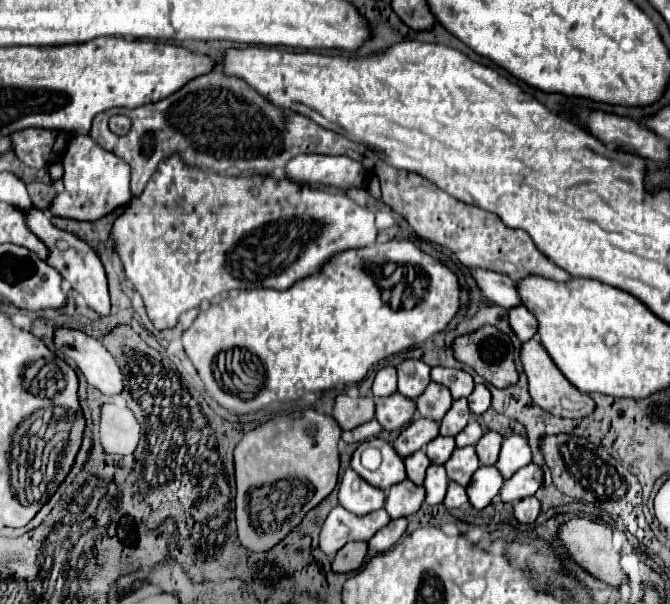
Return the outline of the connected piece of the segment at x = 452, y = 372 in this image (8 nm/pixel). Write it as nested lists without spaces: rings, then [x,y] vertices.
[[[433,367],[431,369],[431,379],[435,383],[441,383],[445,385],[453,399],[459,399],[459,397],[469,397],[475,383],[473,383],[473,377],[467,373],[467,371],[461,371],[461,369],[445,369],[445,367]]]

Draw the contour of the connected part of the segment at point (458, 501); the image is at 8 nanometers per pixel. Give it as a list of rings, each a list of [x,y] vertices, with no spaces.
[[[449,483],[449,489],[447,489],[447,495],[445,495],[445,507],[447,509],[453,509],[453,507],[459,507],[459,505],[463,505],[467,501],[467,493],[465,493],[465,489],[459,485],[459,483]]]

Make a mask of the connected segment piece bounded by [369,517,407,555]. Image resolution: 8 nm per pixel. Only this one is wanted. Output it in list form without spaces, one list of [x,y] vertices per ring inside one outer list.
[[[405,517],[393,519],[387,527],[379,529],[379,531],[369,539],[369,553],[371,553],[371,555],[373,555],[373,553],[383,553],[383,551],[387,551],[389,547],[393,547],[393,545],[401,539],[401,535],[405,533],[405,529],[407,529],[407,519],[405,519]]]

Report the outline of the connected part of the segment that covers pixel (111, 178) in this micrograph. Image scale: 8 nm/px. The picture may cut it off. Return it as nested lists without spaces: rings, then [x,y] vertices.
[[[89,135],[73,137],[63,155],[63,191],[53,199],[53,213],[79,221],[95,221],[107,213],[123,207],[129,199],[129,173],[131,167],[111,151],[105,151]]]

